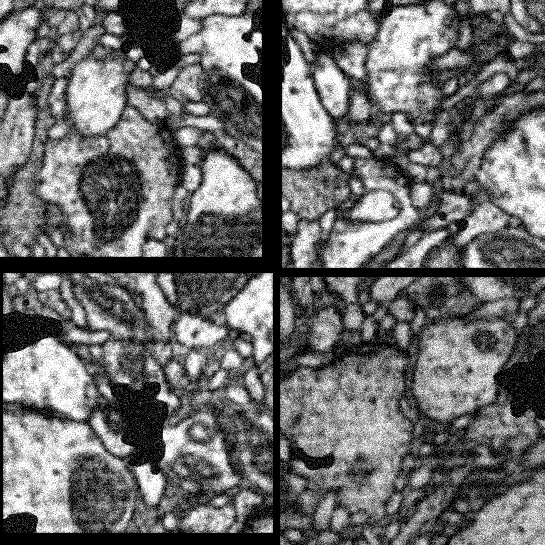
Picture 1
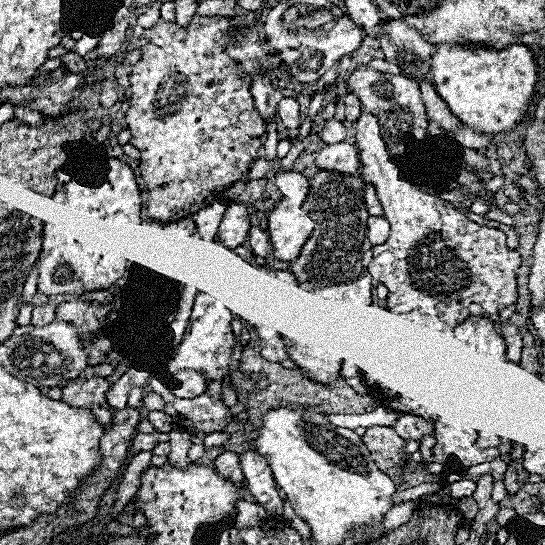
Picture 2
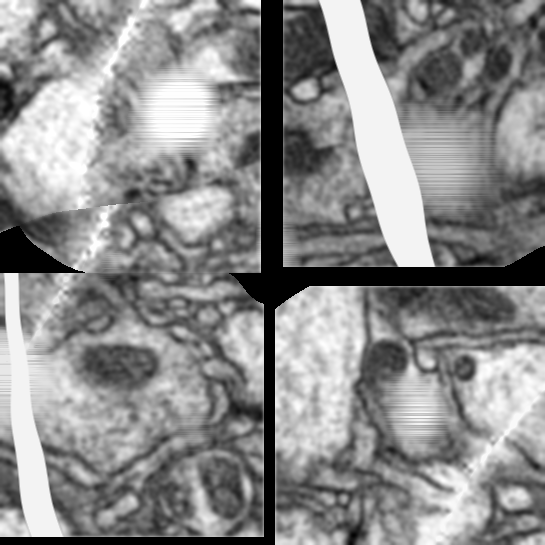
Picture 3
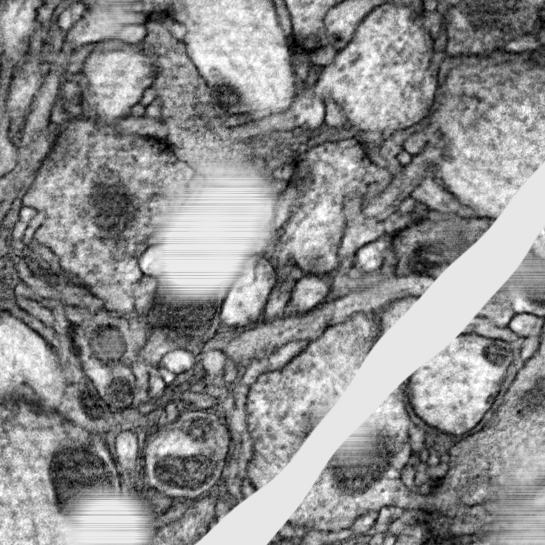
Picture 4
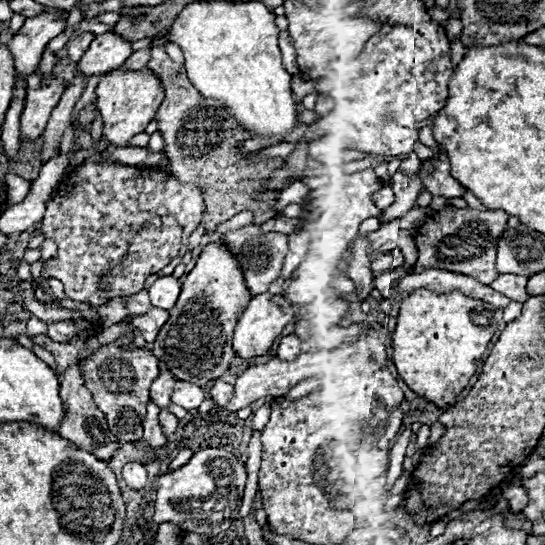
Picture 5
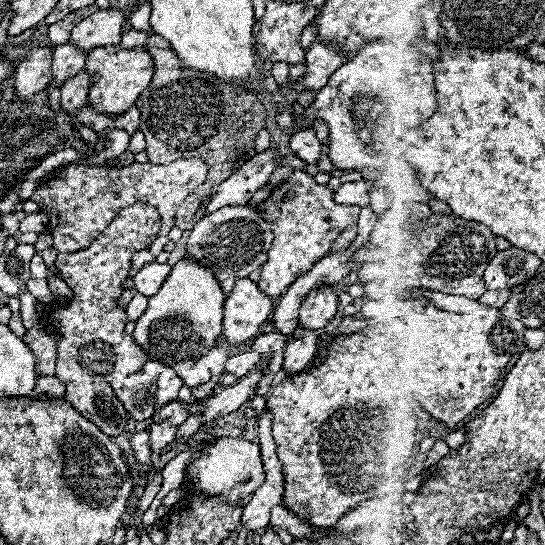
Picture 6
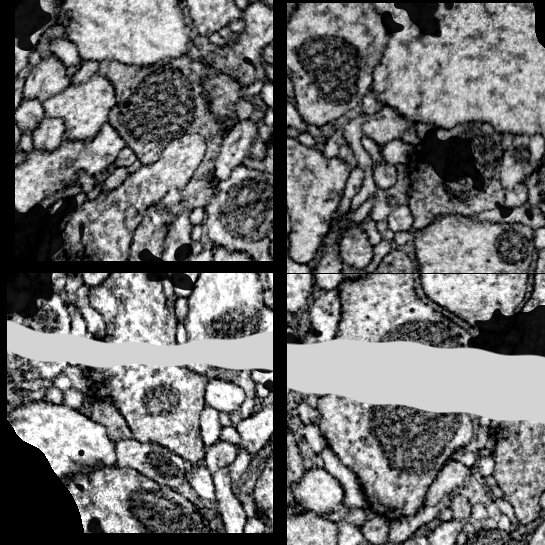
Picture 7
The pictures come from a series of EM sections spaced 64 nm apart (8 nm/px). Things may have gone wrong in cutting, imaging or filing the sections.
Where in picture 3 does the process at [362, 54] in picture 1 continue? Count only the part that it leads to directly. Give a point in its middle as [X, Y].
[3, 70]

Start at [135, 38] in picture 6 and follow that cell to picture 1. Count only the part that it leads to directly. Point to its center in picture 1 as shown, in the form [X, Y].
[114, 23]

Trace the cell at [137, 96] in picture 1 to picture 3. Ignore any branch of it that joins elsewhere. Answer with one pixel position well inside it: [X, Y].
[168, 167]

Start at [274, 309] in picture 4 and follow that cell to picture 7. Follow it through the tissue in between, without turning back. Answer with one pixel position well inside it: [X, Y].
[325, 314]

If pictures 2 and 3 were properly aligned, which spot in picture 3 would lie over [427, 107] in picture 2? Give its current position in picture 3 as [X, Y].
[468, 89]

